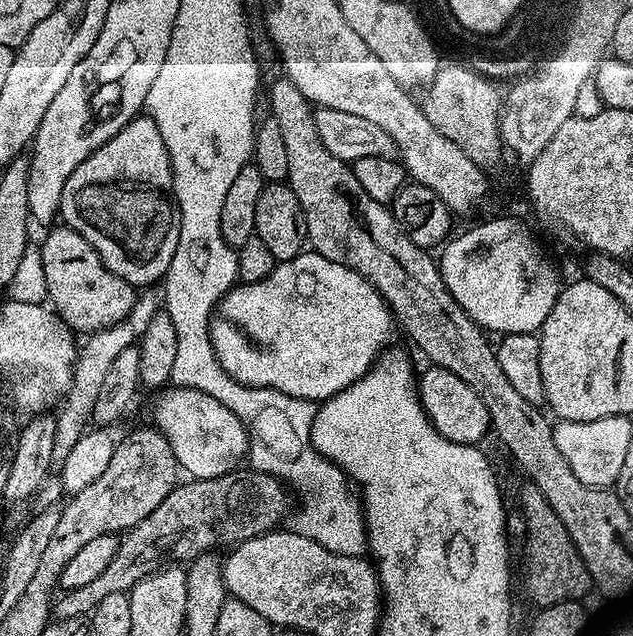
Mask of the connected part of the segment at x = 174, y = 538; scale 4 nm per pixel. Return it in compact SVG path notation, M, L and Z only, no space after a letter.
M254 468L243 469L236 469L233 477L180 481L145 520L119 538L117 552L101 576L81 588L60 593L54 599L54 617L62 620L90 615L105 596L127 594L142 578L168 564L190 564L202 554L214 551L214 546L222 542L238 544L276 529L287 510L288 491L284 483Z

